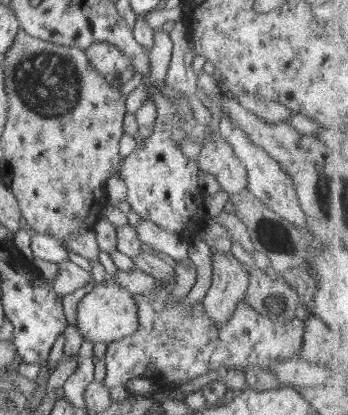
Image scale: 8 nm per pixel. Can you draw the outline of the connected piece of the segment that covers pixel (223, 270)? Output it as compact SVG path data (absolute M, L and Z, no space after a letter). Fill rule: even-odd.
M213 254L212 284L201 300L211 325L218 331L231 317L237 304L244 299L249 285L249 272L235 256Z

